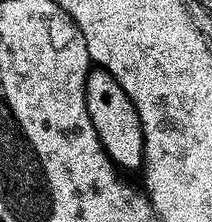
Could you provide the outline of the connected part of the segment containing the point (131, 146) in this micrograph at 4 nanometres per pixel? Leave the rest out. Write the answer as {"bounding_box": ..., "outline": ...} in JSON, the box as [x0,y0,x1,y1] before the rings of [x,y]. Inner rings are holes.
{"bounding_box":[84,67,144,170],"outline":[[[93,67],[86,78],[84,97],[92,128],[98,134],[112,163],[121,170],[139,169],[144,162],[142,122],[138,118],[138,110],[134,102],[130,102],[130,94],[122,90],[118,78],[114,78],[114,74],[110,74],[105,68]]]}

